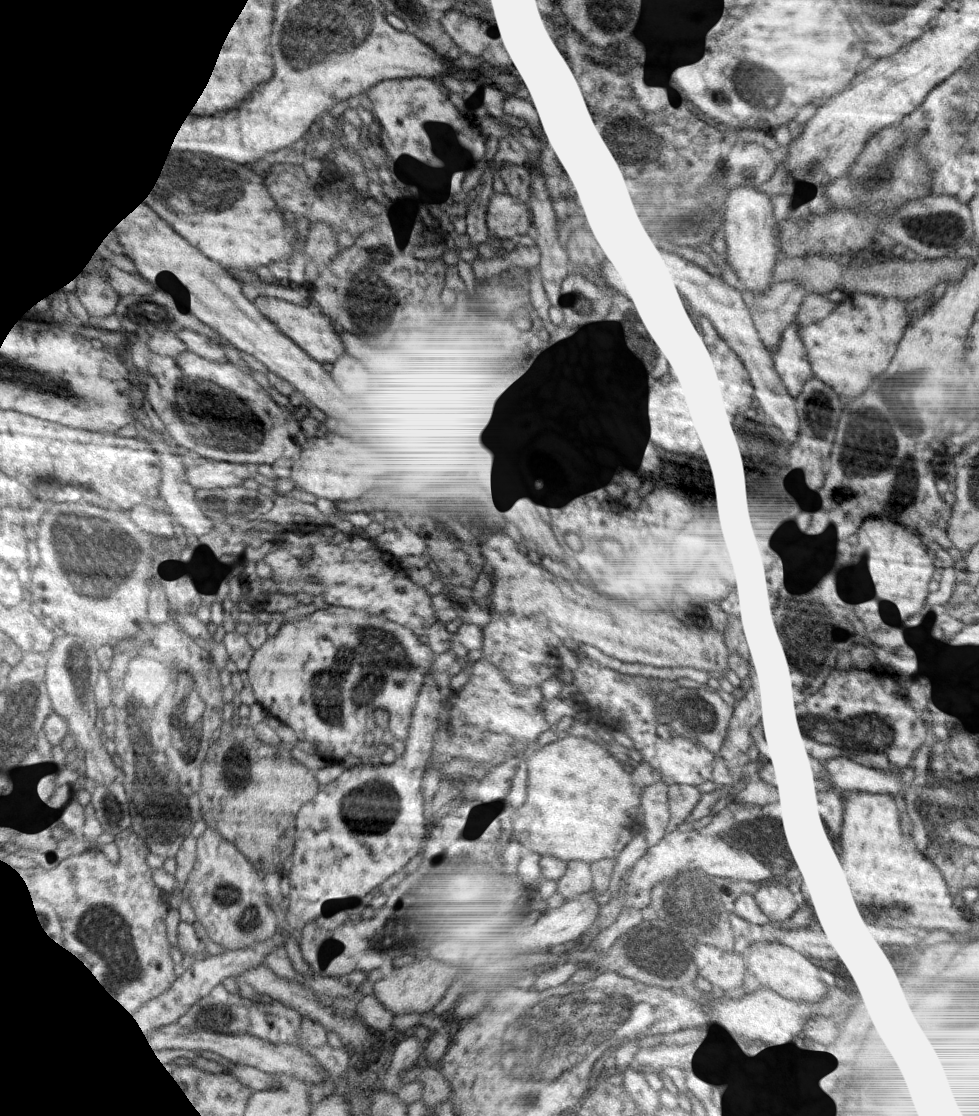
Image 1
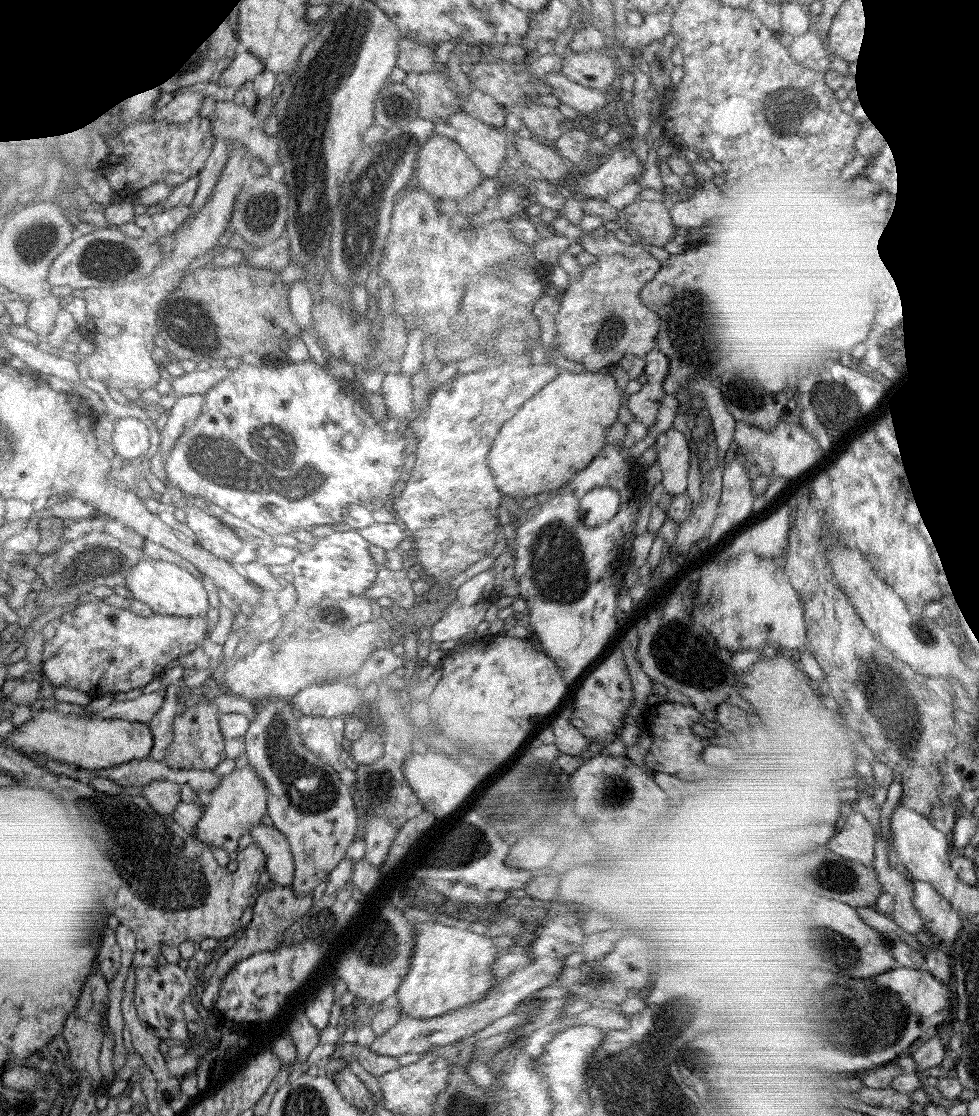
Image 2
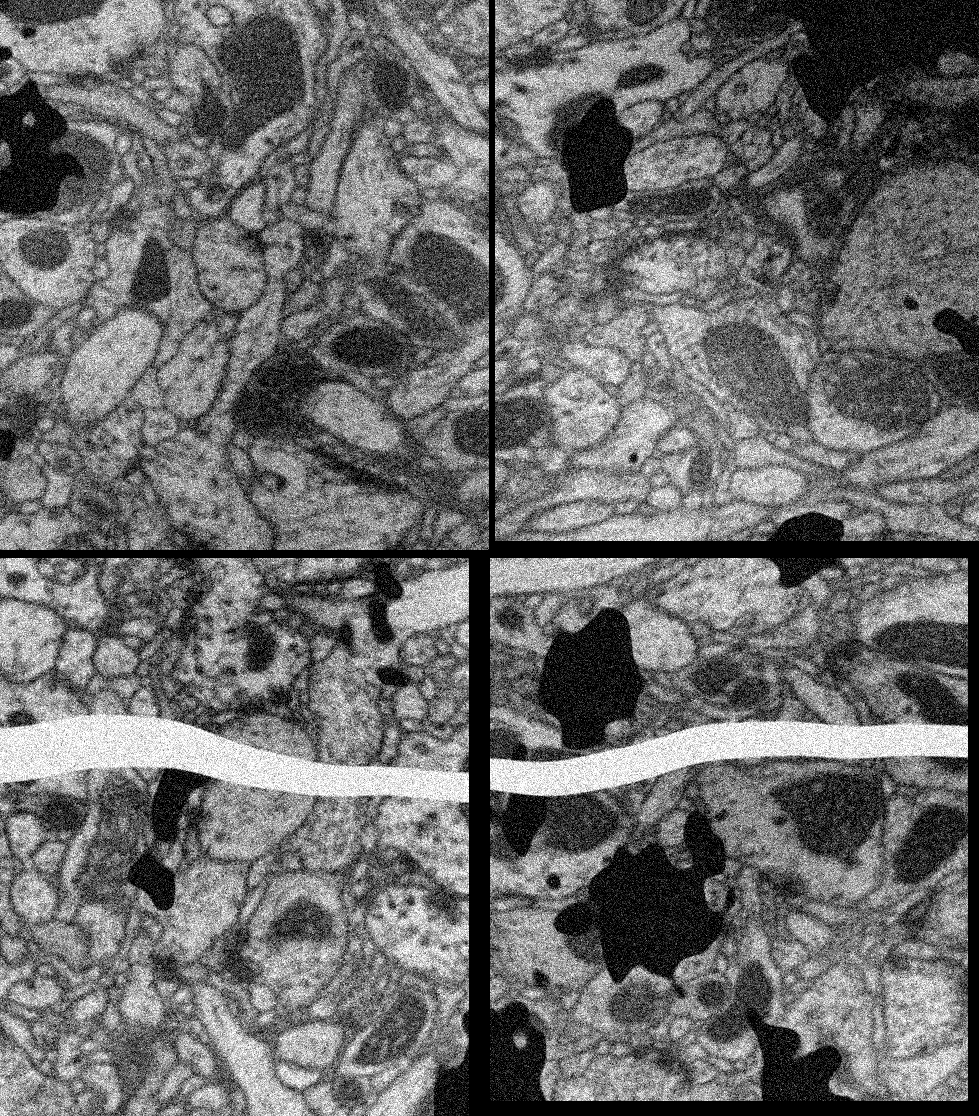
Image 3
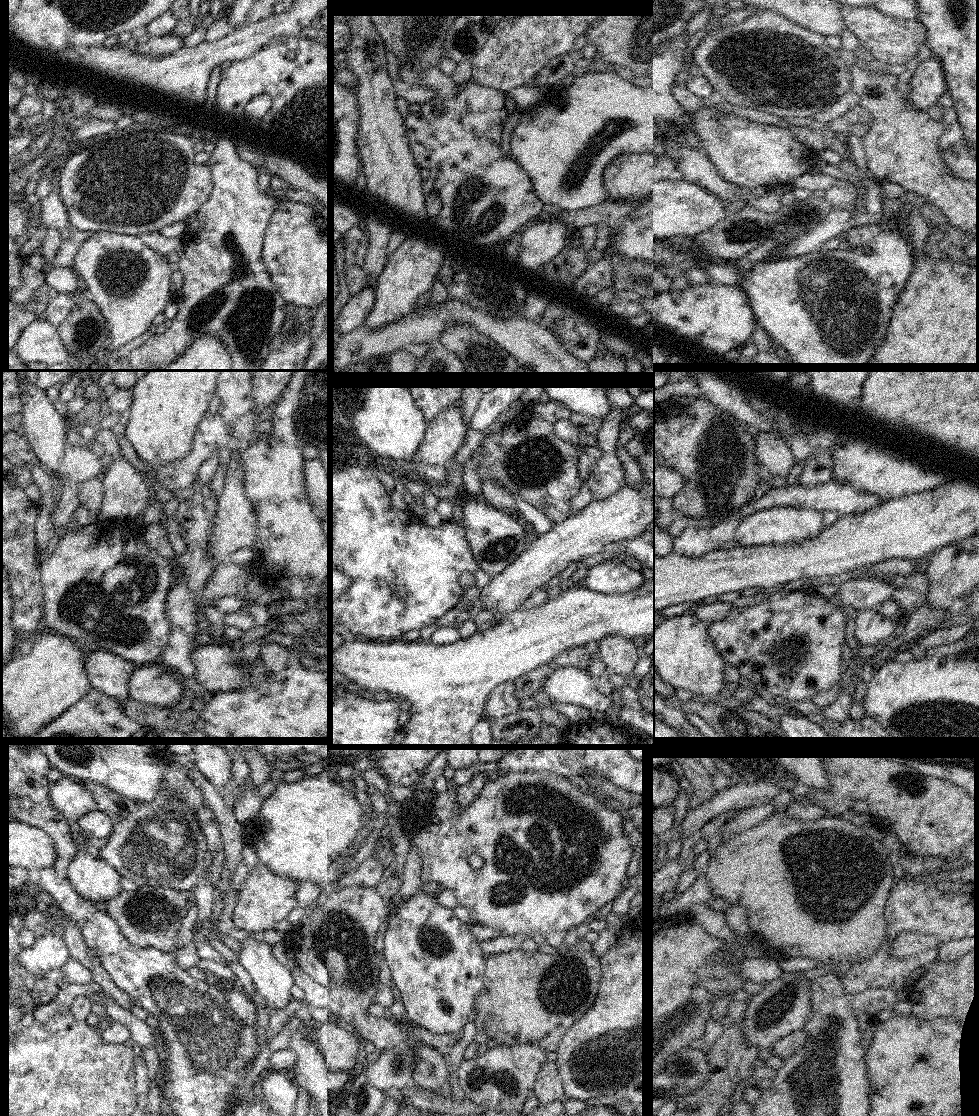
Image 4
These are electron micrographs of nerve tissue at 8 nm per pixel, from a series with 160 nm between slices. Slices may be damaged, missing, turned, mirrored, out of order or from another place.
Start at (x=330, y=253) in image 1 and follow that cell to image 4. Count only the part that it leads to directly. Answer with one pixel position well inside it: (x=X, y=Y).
(x=773, y=451)

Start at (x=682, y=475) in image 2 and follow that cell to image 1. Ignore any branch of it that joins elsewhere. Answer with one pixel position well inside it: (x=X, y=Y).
(x=681, y=798)

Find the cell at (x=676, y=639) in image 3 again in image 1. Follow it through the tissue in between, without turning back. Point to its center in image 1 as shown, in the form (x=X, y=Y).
(x=334, y=467)

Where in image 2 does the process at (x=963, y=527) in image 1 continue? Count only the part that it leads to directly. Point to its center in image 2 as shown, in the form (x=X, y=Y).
(x=821, y=931)

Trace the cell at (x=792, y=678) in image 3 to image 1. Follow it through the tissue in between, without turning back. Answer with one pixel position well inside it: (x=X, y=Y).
(x=216, y=475)

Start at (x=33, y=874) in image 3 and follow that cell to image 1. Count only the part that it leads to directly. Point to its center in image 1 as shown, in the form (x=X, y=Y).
(x=722, y=970)

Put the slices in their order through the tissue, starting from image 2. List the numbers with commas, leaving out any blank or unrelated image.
2, 3, 4, 1

